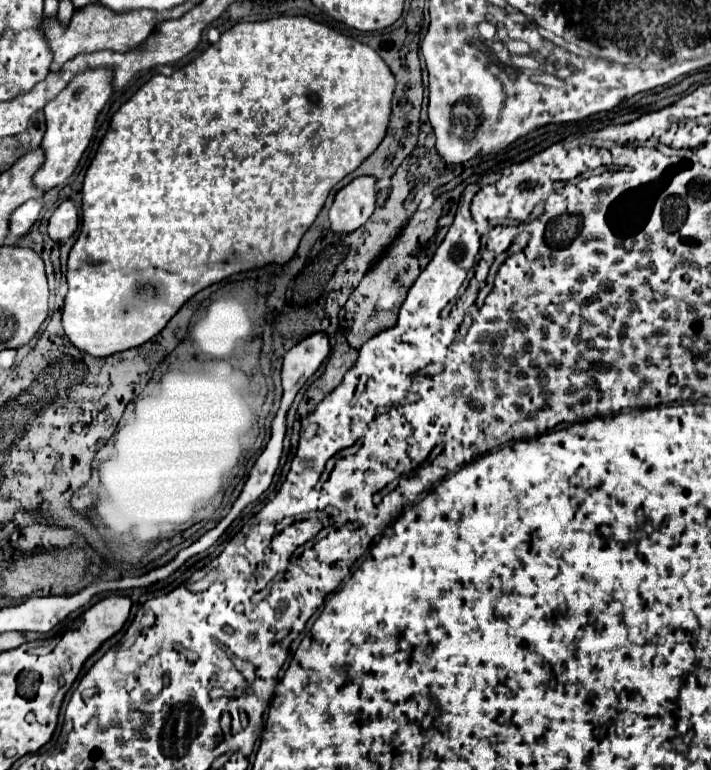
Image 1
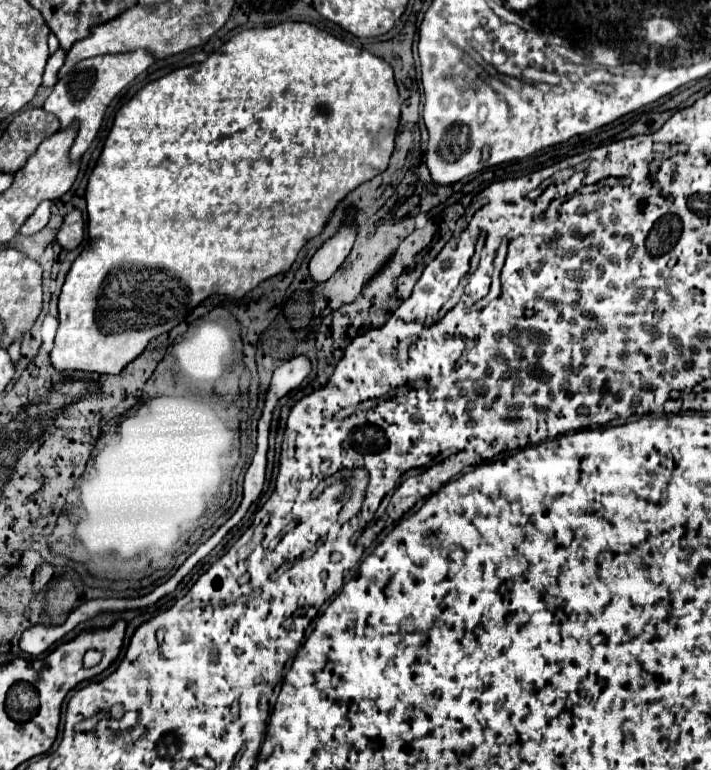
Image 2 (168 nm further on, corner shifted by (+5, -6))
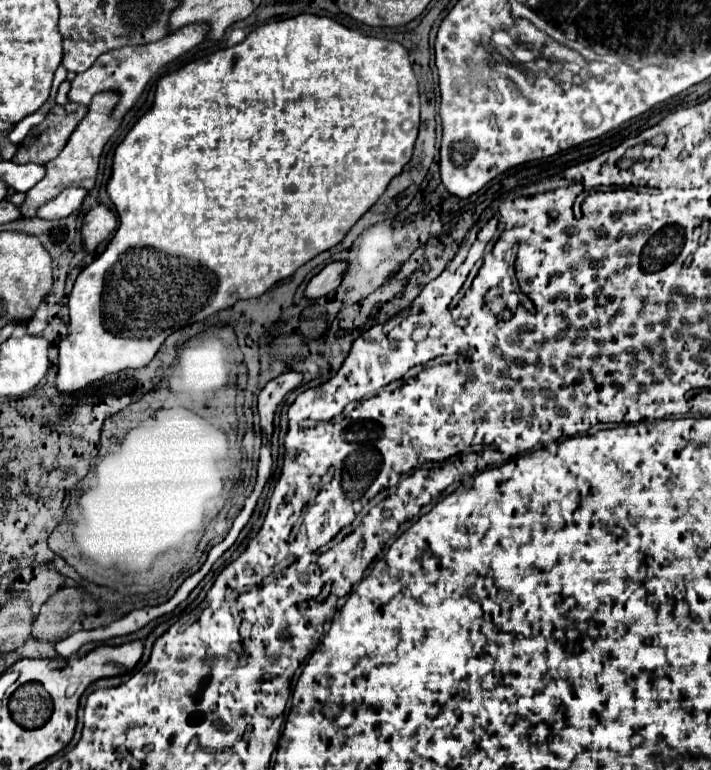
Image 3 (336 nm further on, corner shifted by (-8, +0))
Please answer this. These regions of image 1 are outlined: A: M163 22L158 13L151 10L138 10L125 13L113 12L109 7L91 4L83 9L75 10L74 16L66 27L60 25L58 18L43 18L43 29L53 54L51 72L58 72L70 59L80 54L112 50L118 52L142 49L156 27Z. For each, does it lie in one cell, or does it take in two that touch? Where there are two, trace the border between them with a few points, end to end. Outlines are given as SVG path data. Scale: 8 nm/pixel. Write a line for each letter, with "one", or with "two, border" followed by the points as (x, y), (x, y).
A: one

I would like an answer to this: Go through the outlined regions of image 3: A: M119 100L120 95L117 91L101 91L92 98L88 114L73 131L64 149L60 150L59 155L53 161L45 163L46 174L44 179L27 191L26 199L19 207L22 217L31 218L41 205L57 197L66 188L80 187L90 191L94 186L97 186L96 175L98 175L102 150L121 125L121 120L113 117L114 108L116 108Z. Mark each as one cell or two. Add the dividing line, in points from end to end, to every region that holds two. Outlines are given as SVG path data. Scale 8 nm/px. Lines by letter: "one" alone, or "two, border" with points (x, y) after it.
A: one

